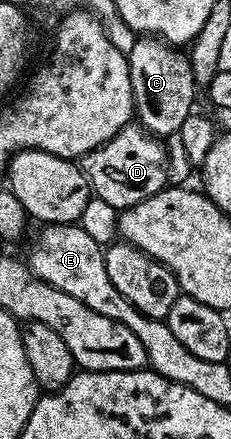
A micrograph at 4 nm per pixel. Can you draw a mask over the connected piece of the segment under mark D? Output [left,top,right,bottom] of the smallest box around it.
[82,123,169,211]

